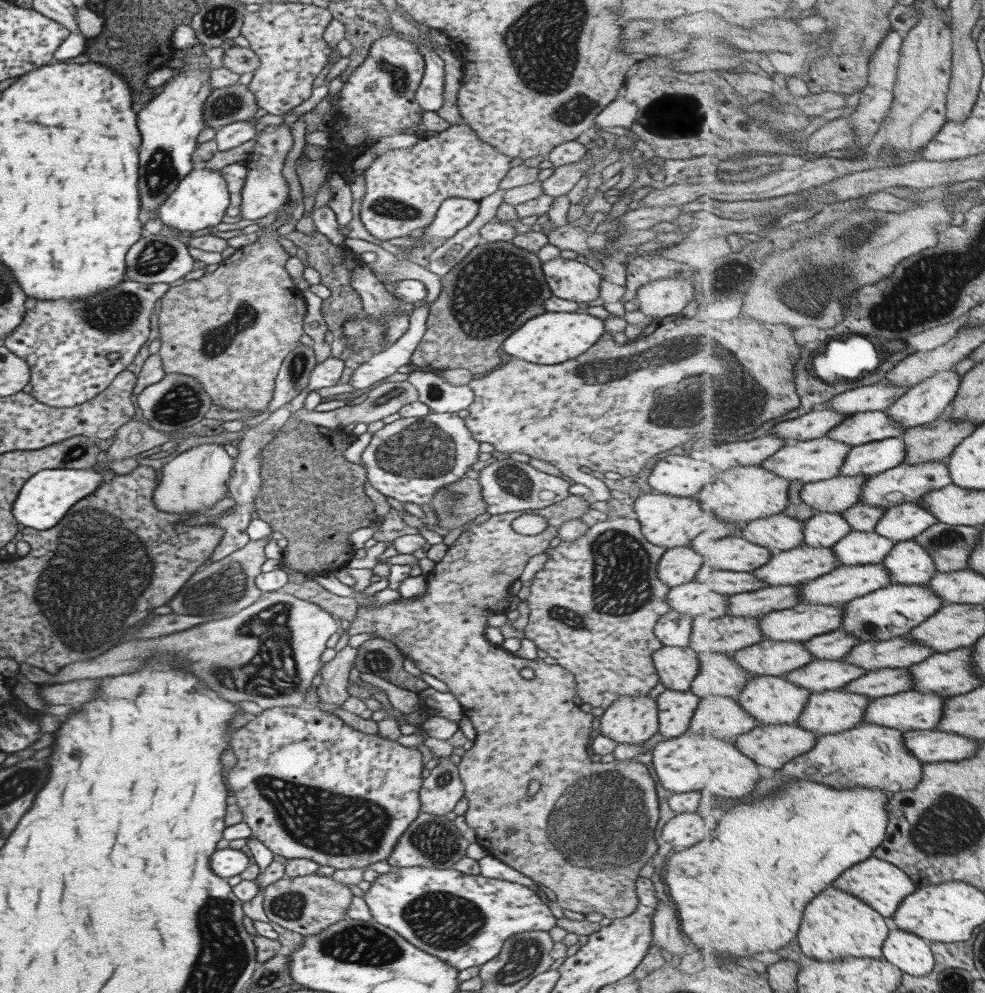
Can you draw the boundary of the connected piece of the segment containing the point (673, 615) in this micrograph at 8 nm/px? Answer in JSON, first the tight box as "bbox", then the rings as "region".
{"bbox":[653,609,693,647],"region":[[[670,609],[654,625],[653,635],[665,646],[687,647],[690,643],[693,619]]]}

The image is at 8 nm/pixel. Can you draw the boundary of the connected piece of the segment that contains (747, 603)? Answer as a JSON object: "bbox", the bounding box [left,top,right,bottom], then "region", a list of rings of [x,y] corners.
{"bbox":[727,586,802,618],"region":[[[770,586],[757,592],[743,592],[729,598],[727,615],[758,618],[773,611],[797,606],[802,596],[802,586]]]}

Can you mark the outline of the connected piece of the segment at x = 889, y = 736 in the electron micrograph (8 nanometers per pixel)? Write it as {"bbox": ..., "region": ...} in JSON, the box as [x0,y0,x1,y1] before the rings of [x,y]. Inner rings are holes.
{"bbox":[753,722,923,798],"region":[[[861,722],[859,726],[835,734],[824,734],[818,737],[816,745],[808,752],[797,756],[775,771],[777,780],[761,780],[753,798],[769,792],[775,782],[779,782],[779,774],[783,776],[799,776],[815,782],[825,782],[833,788],[871,787],[881,789],[889,794],[900,790],[913,790],[919,786],[923,776],[923,762],[911,752],[906,745],[904,733],[898,728],[873,723]]]}

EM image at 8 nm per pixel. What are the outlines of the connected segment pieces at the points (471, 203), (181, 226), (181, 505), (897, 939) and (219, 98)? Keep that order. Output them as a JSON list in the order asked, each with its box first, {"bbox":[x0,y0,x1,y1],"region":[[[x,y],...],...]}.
[{"bbox":[391,198,478,247],"region":[[[445,198],[435,214],[435,219],[419,237],[399,237],[391,240],[397,247],[427,244],[433,240],[445,240],[454,236],[461,228],[470,224],[478,214],[478,201],[463,198]]]},{"bbox":[158,166,229,231],"region":[[[197,166],[177,183],[175,189],[163,204],[159,205],[158,219],[163,225],[173,227],[177,231],[198,231],[207,227],[215,227],[226,214],[229,204],[229,193],[225,179],[219,171],[211,171]]]},{"bbox":[153,439,234,516],"region":[[[193,439],[184,445],[179,455],[175,455],[167,461],[159,470],[161,476],[158,477],[157,487],[153,489],[153,504],[161,512],[180,513],[181,516],[191,516],[196,511],[203,513],[209,508],[213,508],[219,500],[223,500],[225,490],[228,490],[227,483],[232,476],[234,461],[225,453],[223,445],[217,444],[212,439]]]},{"bbox":[883,925,936,976],"region":[[[893,925],[883,943],[883,957],[913,976],[925,976],[935,969],[936,960],[931,943]]]},{"bbox":[204,83,257,130],"region":[[[236,83],[215,89],[204,105],[204,127],[216,130],[234,121],[248,121],[257,111],[255,96],[248,90],[248,86]]]}]

